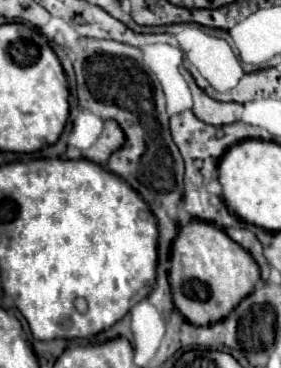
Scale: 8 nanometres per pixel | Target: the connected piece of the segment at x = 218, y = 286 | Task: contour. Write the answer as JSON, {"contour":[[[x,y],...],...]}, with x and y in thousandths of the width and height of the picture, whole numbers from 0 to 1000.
{"contour":[[[673,601],[616,655],[601,769],[637,851],[687,883],[751,883],[801,867],[907,785],[922,720],[794,622],[730,601]]]}

